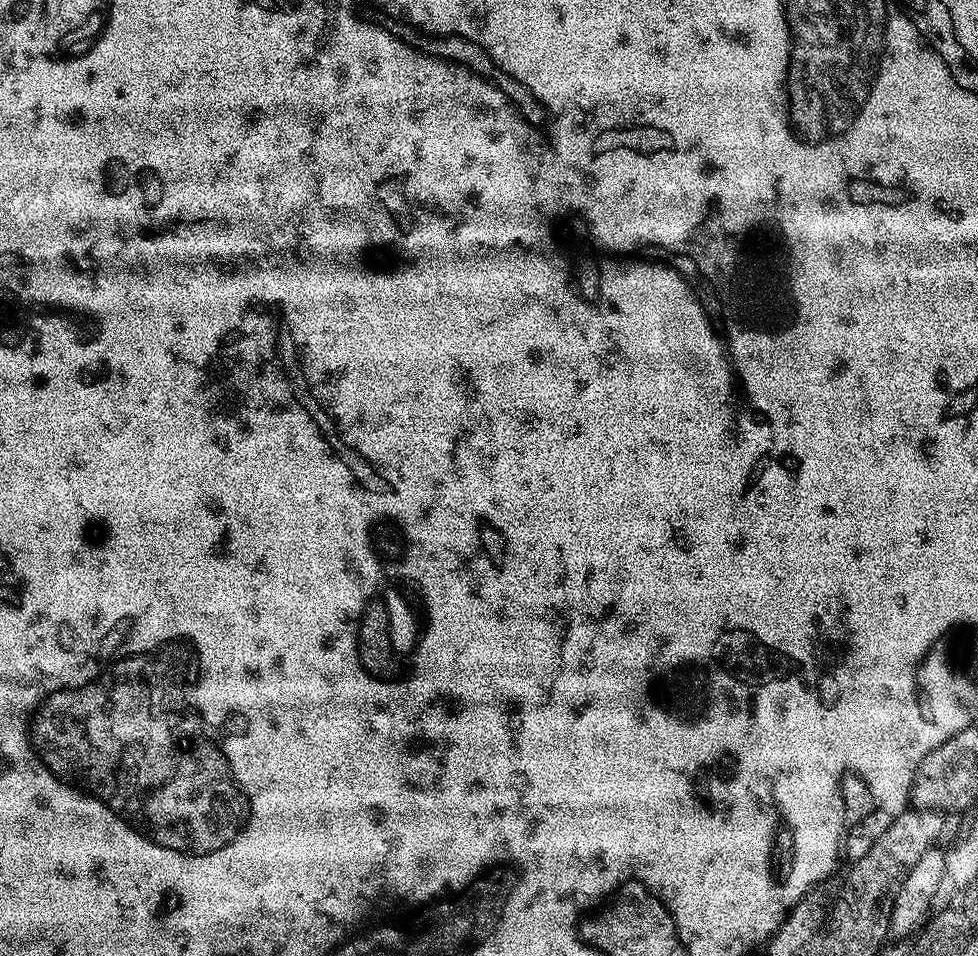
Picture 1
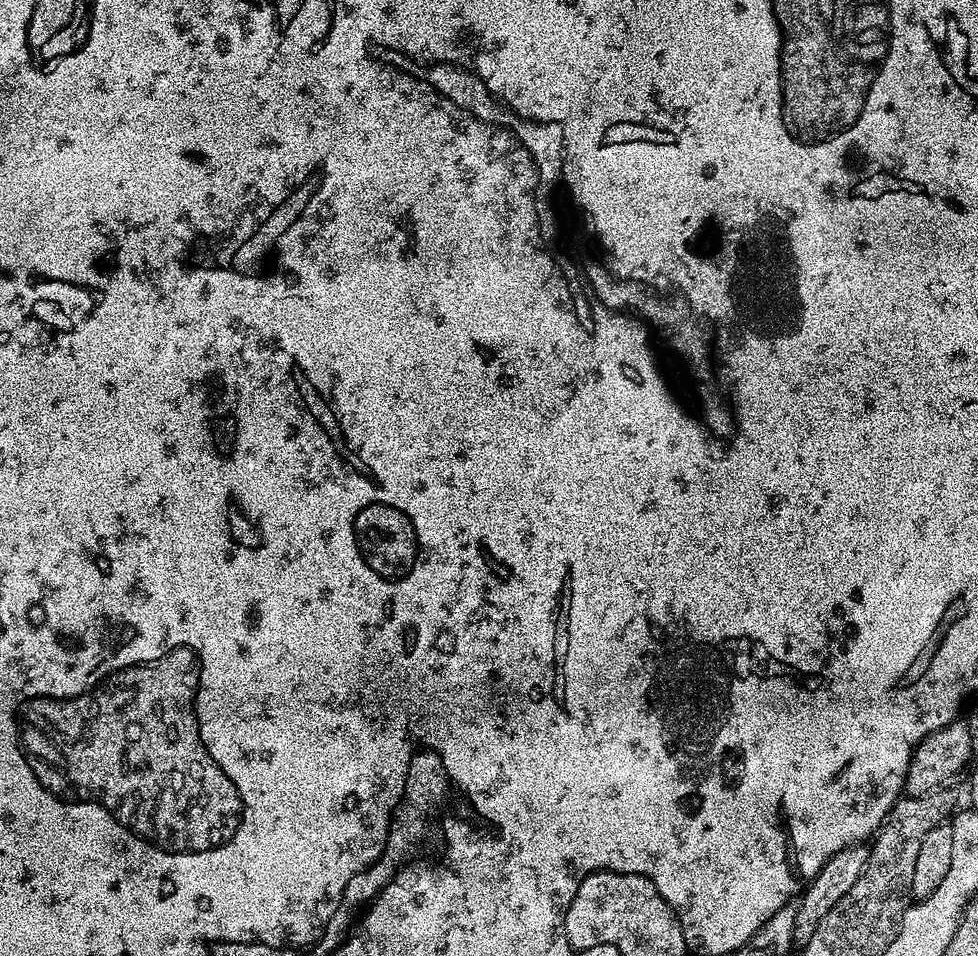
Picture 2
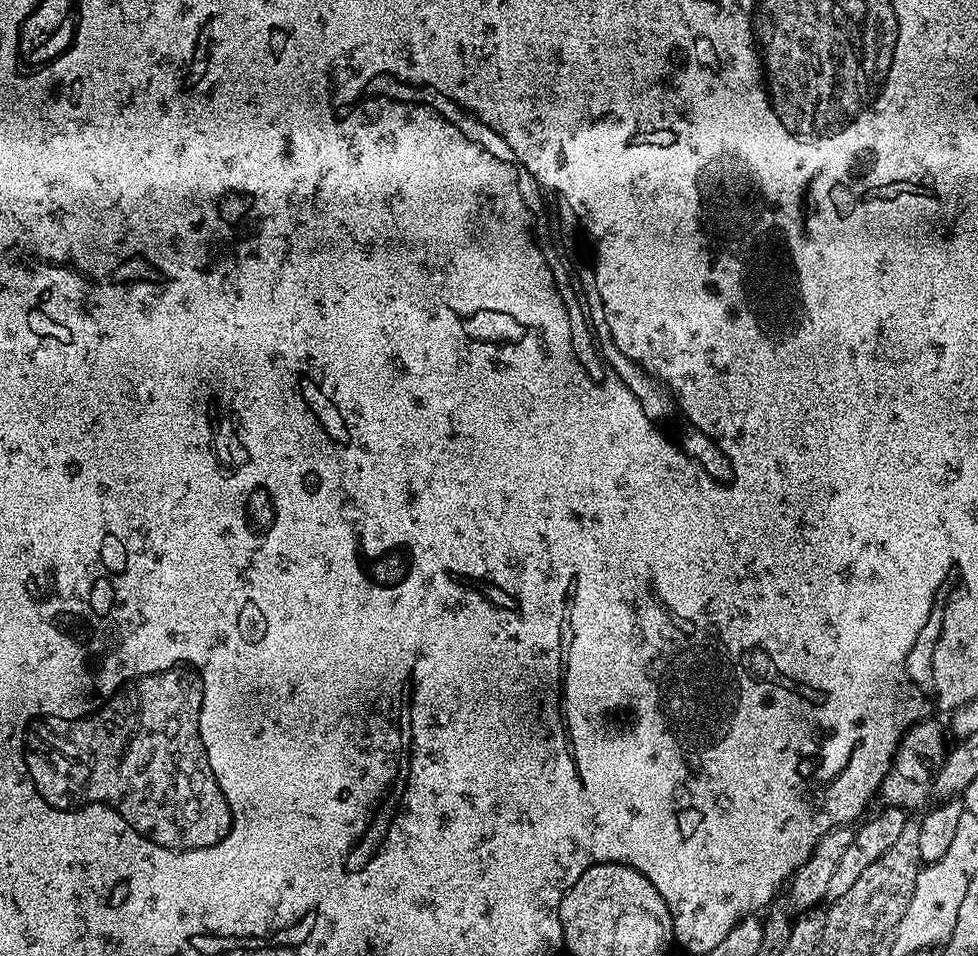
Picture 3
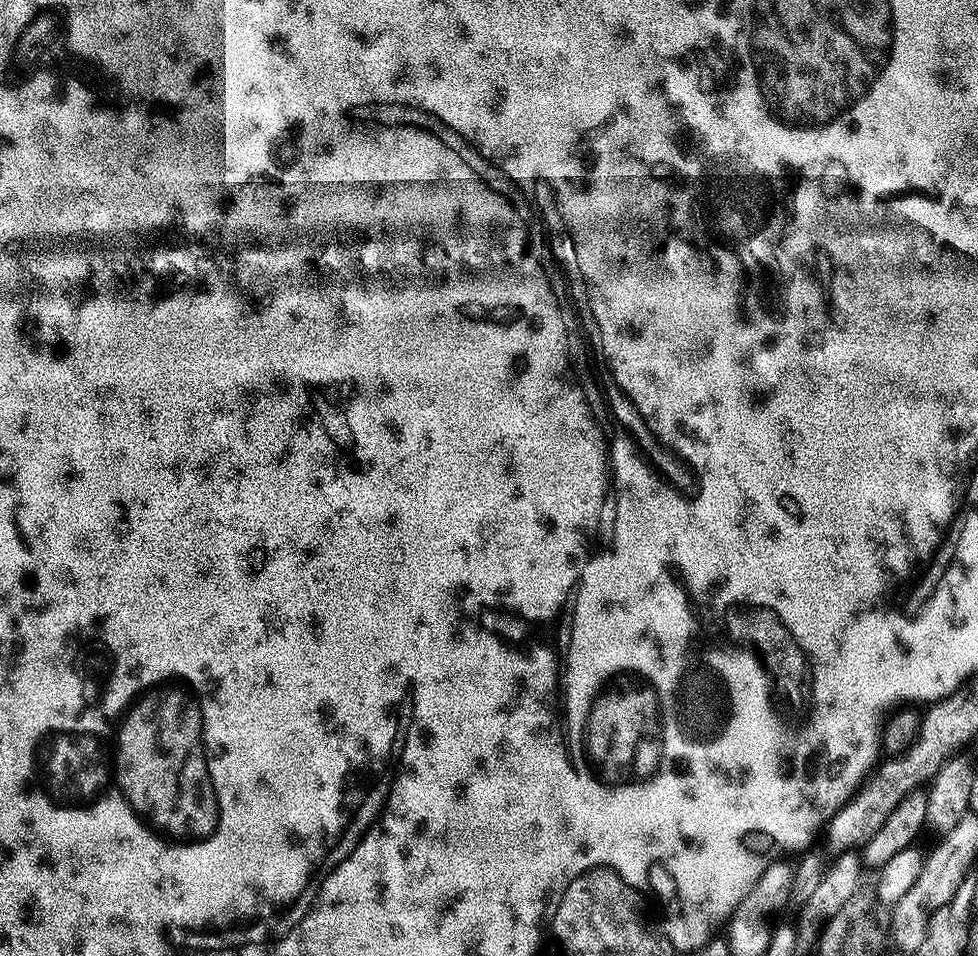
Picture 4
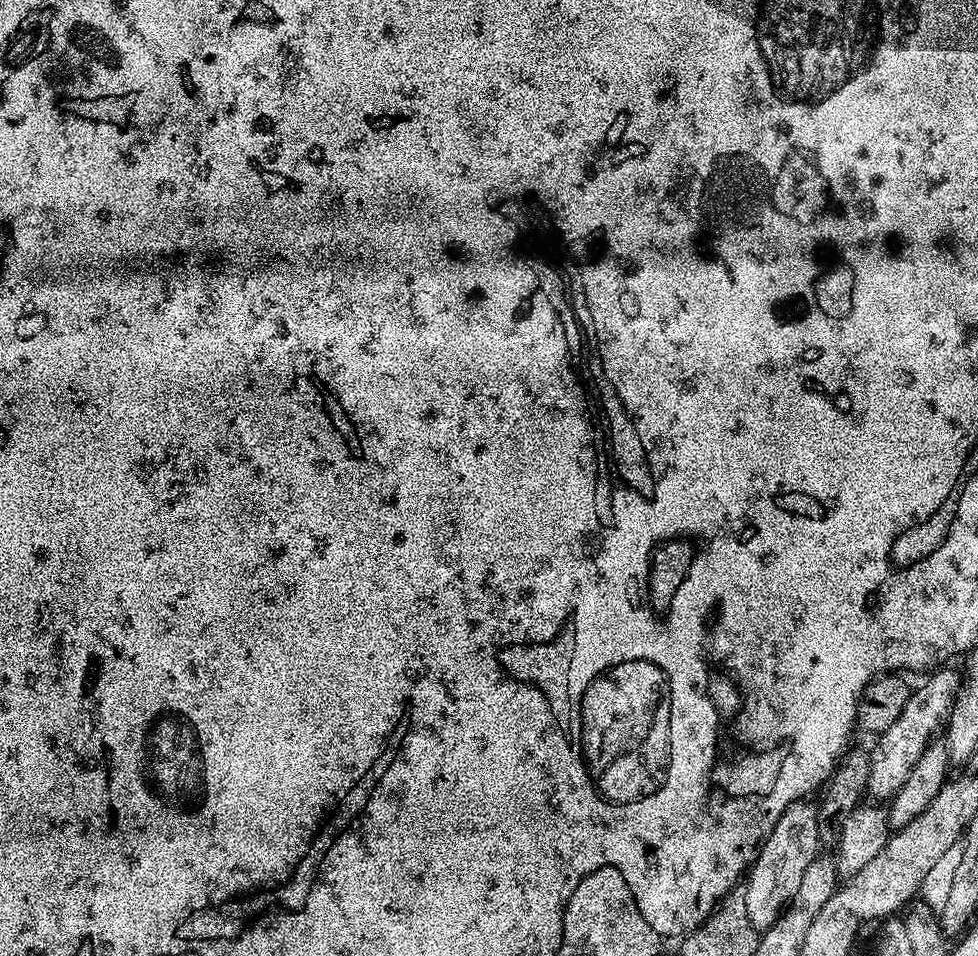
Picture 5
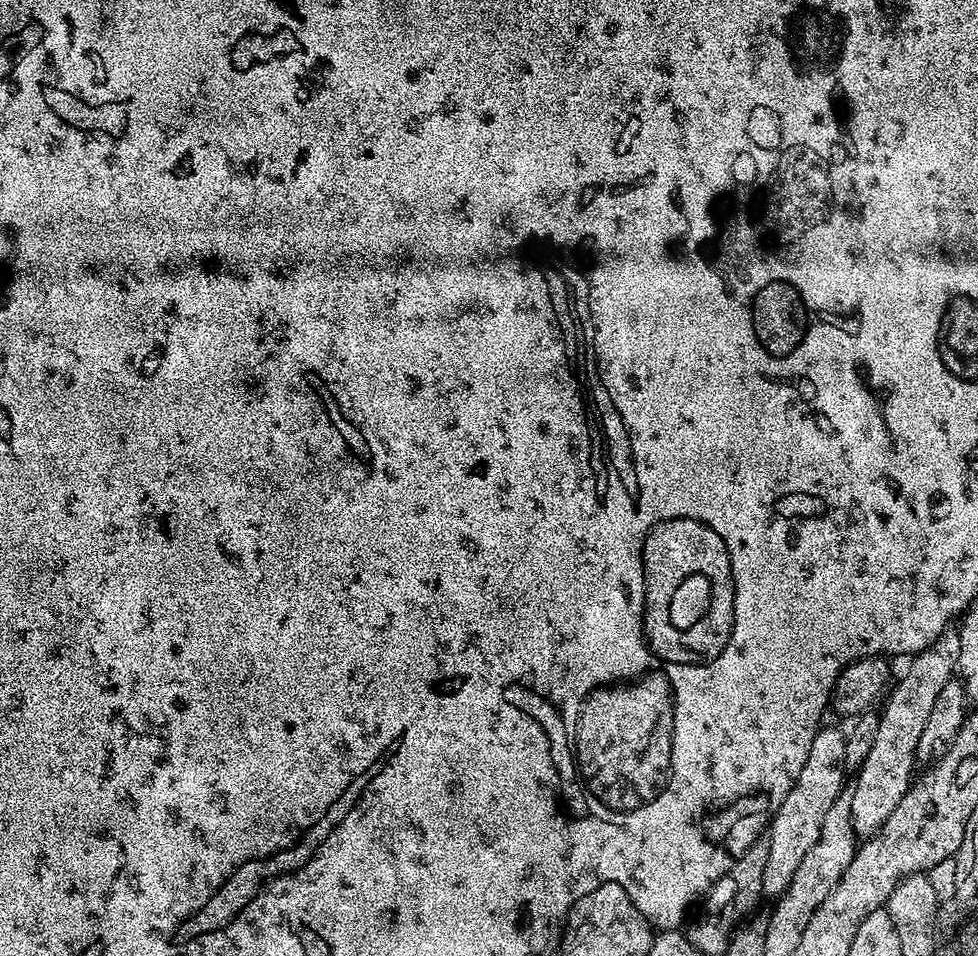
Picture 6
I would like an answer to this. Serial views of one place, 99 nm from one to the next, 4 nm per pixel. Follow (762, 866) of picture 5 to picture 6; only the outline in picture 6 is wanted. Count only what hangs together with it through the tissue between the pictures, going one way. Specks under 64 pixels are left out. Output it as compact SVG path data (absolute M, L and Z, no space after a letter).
M821 727L816 733L814 742L810 742L810 754L806 758L806 766L802 766L802 774L798 774L796 785L786 794L782 806L772 813L766 828L766 839L770 846L770 854L766 857L766 871L762 874L762 890L764 896L779 898L790 886L790 878L794 878L806 850L818 842L818 834L822 834L822 821L830 811L830 806L845 791L844 759L846 758L846 736L836 728Z

